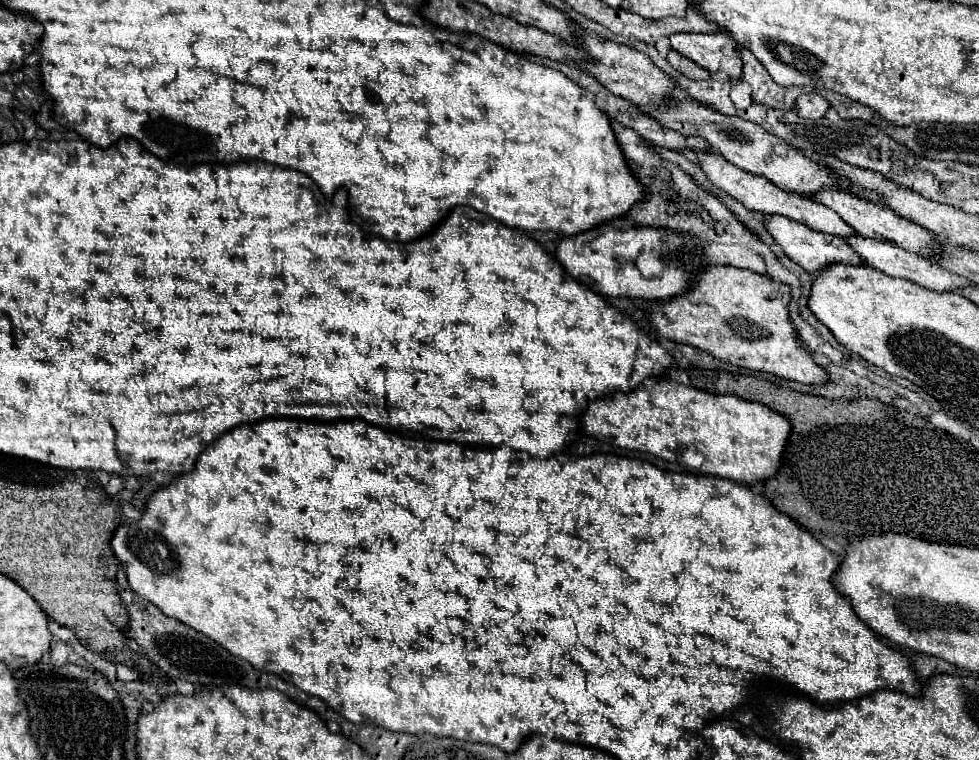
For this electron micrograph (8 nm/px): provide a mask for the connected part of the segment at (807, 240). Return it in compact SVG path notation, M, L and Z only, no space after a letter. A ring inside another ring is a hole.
M765 215L765 227L775 237L777 245L781 245L783 251L809 273L819 273L823 267L829 267L829 265L835 265L835 263L865 265L863 259L855 251L851 251L851 245L841 237L827 235L827 233L821 233L821 231L813 231L803 223L797 223L793 219L785 219L781 215Z

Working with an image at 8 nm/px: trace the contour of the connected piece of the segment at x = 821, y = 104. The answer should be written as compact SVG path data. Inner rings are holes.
M817 93L801 95L795 103L795 111L805 119L821 119L821 117L825 117L827 109L829 109L827 99L817 95Z

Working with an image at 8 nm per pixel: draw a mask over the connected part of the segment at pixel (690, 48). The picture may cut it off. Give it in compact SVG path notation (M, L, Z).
M675 33L671 35L671 47L709 73L723 71L729 79L741 79L739 45L727 33Z

